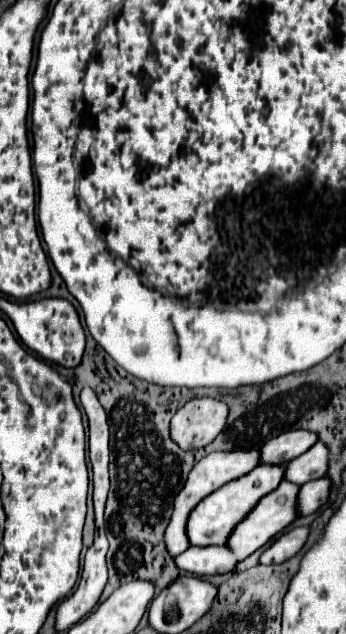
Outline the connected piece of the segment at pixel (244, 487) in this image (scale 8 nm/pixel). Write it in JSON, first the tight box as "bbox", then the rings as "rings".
{"bbox":[186,465,284,547],"rings":[[[258,465],[256,469],[252,469],[252,473],[246,473],[244,477],[240,477],[236,481],[230,481],[230,483],[222,485],[220,489],[216,489],[214,493],[210,493],[208,497],[204,497],[188,517],[186,533],[188,533],[190,545],[192,547],[224,545],[230,531],[236,527],[236,523],[242,521],[248,515],[248,511],[266,493],[270,493],[278,487],[278,483],[282,481],[282,475],[284,475],[284,465]]]}

